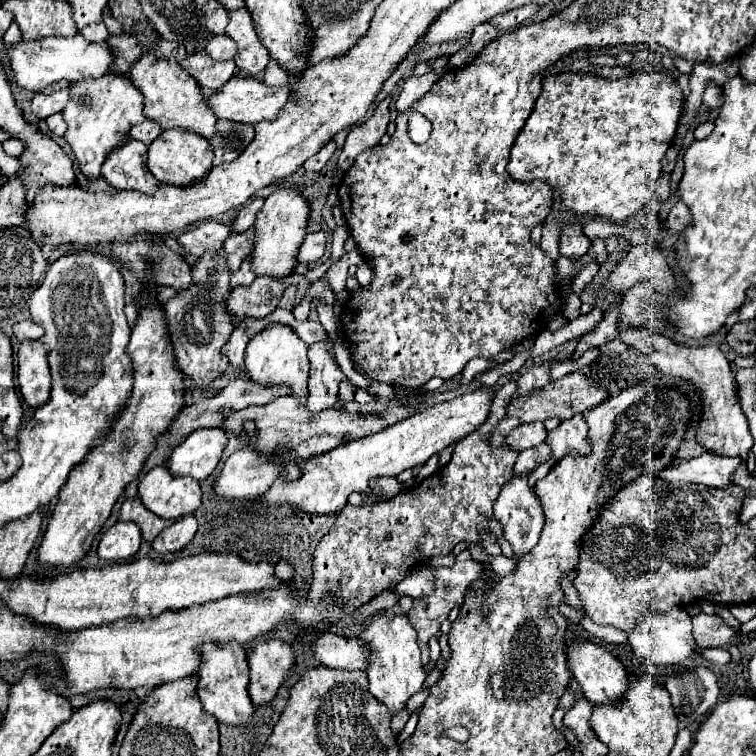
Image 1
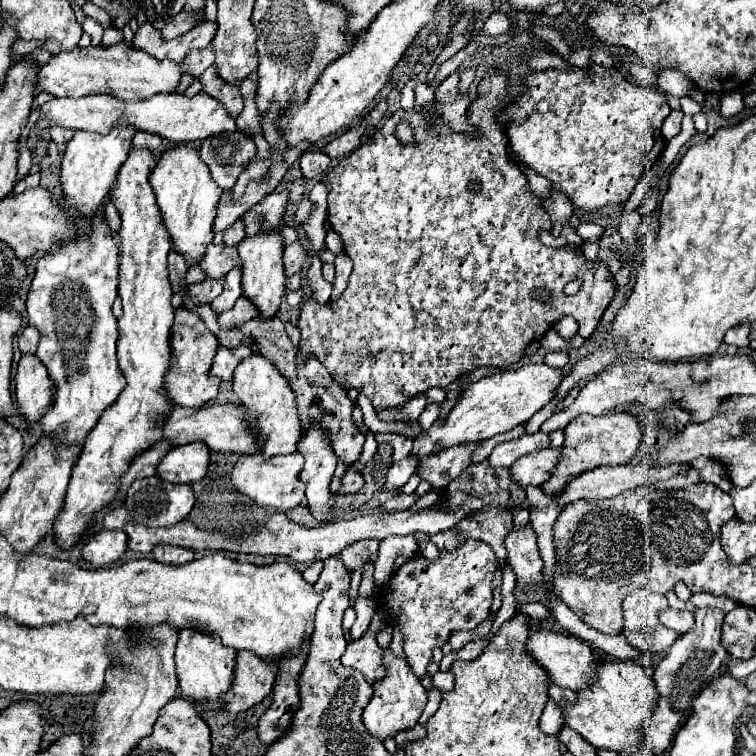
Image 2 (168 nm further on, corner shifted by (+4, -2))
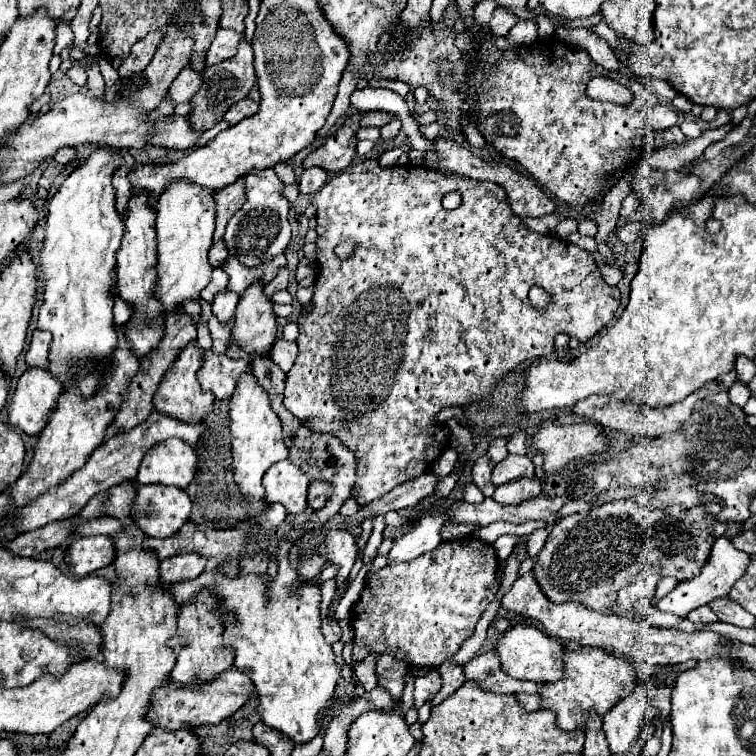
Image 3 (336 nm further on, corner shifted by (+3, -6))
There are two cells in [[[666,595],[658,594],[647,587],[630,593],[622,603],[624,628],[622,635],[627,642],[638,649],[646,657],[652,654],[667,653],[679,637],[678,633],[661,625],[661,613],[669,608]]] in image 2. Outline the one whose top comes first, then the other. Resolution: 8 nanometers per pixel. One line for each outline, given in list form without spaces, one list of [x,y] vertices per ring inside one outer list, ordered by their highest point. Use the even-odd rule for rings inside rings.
[[[647,587],[630,593],[622,603],[623,631],[627,633],[652,632],[661,625],[661,613],[669,608],[666,595]]]
[[[658,625],[652,632],[627,633],[627,631],[623,631],[622,635],[629,644],[646,657],[669,652],[670,647],[679,637],[678,633],[664,625]]]

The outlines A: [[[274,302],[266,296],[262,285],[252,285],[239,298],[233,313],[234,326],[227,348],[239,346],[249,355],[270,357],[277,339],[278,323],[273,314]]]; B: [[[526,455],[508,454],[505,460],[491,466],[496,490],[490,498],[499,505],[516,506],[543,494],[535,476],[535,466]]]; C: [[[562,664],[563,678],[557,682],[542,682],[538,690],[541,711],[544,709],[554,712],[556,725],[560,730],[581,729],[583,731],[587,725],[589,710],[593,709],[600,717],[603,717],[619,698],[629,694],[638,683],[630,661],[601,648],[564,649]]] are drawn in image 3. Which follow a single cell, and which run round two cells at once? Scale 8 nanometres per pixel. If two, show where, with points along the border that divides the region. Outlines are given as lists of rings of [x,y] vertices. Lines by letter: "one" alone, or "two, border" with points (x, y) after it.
A: one
B: two, border (535, 478), (520, 477), (517, 480), (511, 480), (496, 487)
C: one

